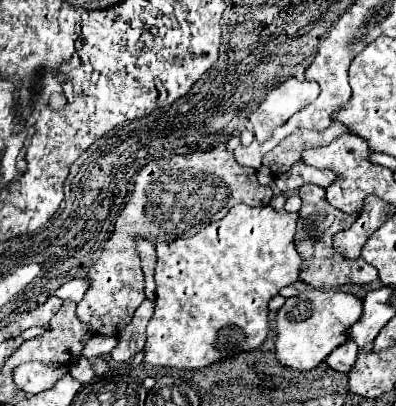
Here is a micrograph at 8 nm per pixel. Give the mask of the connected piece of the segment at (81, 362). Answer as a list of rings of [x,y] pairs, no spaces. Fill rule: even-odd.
[[[79,358],[73,366],[71,366],[71,376],[75,376],[75,380],[79,380],[81,384],[89,384],[95,378],[95,372],[91,368],[91,362],[85,358]]]

